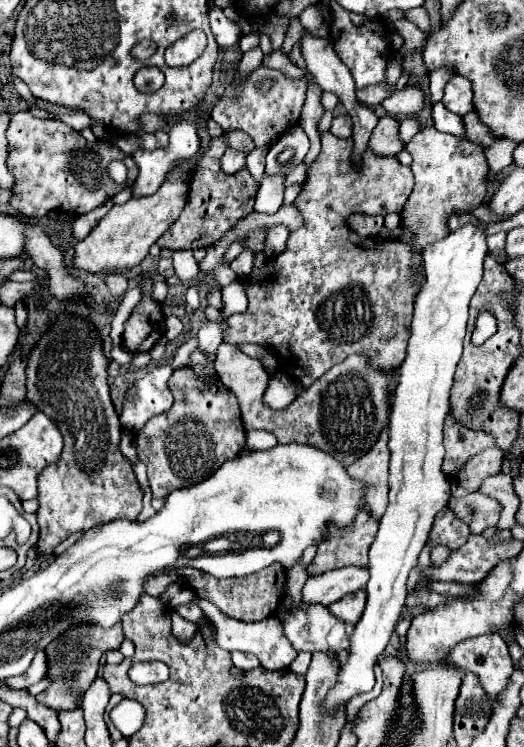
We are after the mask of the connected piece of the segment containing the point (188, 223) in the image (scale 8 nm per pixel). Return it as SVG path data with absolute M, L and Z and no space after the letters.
M228 132L210 142L210 150L204 154L204 158L194 170L194 176L190 182L188 204L184 206L180 218L158 238L156 244L160 248L168 248L168 250L210 248L218 244L240 220L244 220L246 214L254 212L256 180L250 174L250 170L242 168L240 172L226 174L220 168L220 158L224 156L228 148L244 148L246 152L254 150L250 136L244 136L244 132Z

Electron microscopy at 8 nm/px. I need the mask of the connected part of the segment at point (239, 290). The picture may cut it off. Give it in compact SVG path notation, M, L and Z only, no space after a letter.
M236 279L221 289L221 299L225 308L221 316L229 318L234 313L243 313L247 310L248 299L245 293L245 284L242 280Z

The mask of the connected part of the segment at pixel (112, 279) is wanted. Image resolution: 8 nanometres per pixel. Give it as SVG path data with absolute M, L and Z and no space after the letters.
M106 274L104 282L110 288L112 296L122 296L126 292L126 288L128 288L128 282L126 282L126 278L122 274Z

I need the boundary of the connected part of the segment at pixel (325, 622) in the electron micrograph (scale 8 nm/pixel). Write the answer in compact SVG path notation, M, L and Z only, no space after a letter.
M300 602L292 612L284 610L280 620L286 638L298 652L336 652L350 644L346 624L336 620L326 606Z

